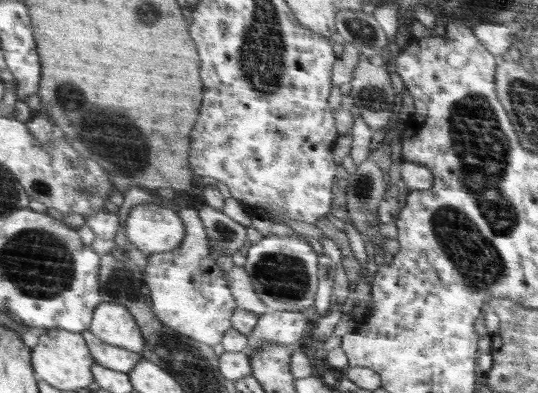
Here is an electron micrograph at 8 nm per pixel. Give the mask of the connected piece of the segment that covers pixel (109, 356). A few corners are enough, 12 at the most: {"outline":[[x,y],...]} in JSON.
{"outline":[[83,334],[96,364],[128,374],[140,353]]}

